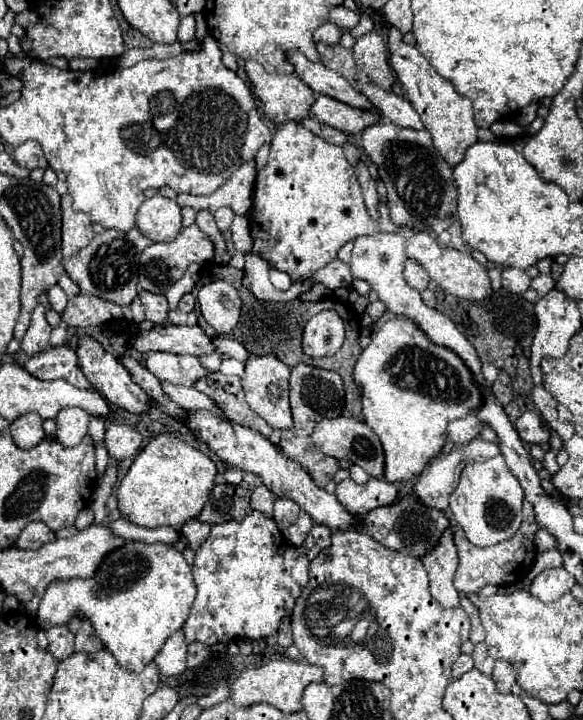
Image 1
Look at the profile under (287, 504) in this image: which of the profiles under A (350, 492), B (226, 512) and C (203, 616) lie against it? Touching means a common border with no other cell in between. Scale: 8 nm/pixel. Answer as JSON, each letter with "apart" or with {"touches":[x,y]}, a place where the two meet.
{"A":"apart","B":"apart","C":{"touches":[276,523]}}

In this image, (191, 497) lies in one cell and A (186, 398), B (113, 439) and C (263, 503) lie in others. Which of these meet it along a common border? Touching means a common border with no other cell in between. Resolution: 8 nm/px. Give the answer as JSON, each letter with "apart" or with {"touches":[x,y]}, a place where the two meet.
{"A":"apart","B":{"touches":[138,450]},"C":"apart"}

